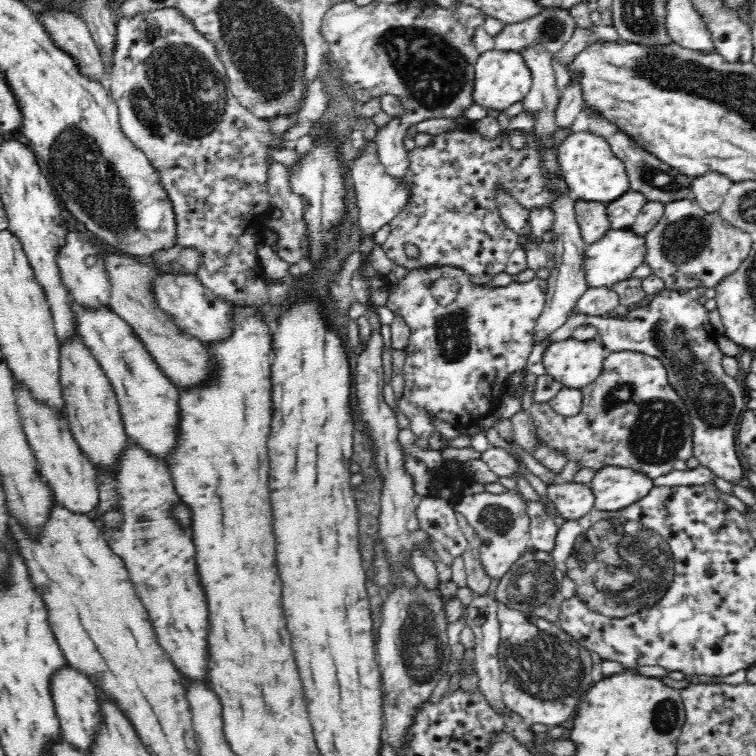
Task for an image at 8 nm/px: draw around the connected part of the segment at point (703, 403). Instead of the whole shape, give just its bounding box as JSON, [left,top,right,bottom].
[521,287,747,484]

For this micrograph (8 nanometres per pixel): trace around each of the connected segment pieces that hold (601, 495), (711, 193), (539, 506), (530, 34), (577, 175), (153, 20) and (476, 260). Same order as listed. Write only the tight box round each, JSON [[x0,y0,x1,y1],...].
[[589,466,653,511],[692,171,733,212],[526,500,559,553],[494,7,576,58],[558,131,630,203],[109,7,286,310],[380,127,554,286]]

